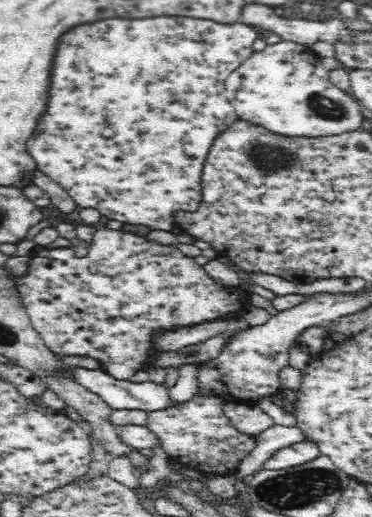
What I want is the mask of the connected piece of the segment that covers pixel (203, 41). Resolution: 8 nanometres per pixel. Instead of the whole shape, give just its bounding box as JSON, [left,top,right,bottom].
[28,17,258,232]

